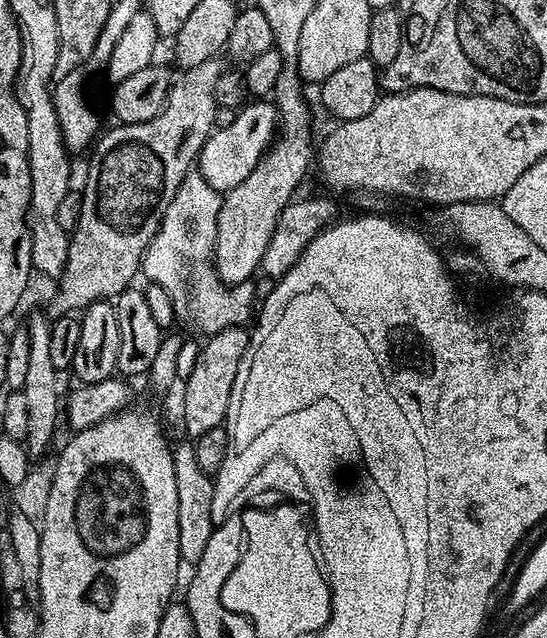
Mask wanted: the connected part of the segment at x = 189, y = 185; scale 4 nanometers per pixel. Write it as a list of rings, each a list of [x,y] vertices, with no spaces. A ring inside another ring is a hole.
[[[199,171],[189,172],[178,186],[162,218],[160,229],[156,231],[156,237],[146,250],[142,265],[143,275],[148,275],[151,283],[162,286],[170,294],[175,319],[180,324],[182,322],[197,328],[203,334],[247,325],[253,319],[254,305],[257,303],[251,283],[224,284],[213,265],[216,215],[222,205],[222,193],[214,190],[214,186],[210,186],[210,182],[206,182]]]

